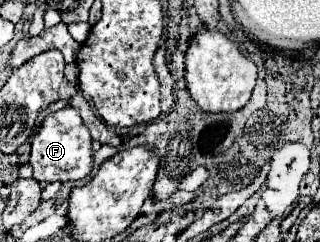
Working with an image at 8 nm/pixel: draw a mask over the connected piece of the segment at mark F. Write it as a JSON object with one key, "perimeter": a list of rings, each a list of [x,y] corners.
{"perimeter":[[[64,107],[56,113],[46,115],[36,139],[32,141],[30,151],[30,165],[34,169],[34,179],[40,183],[66,183],[66,181],[78,181],[86,177],[92,171],[92,151],[90,151],[90,131],[82,123],[82,117],[72,107]]]}

